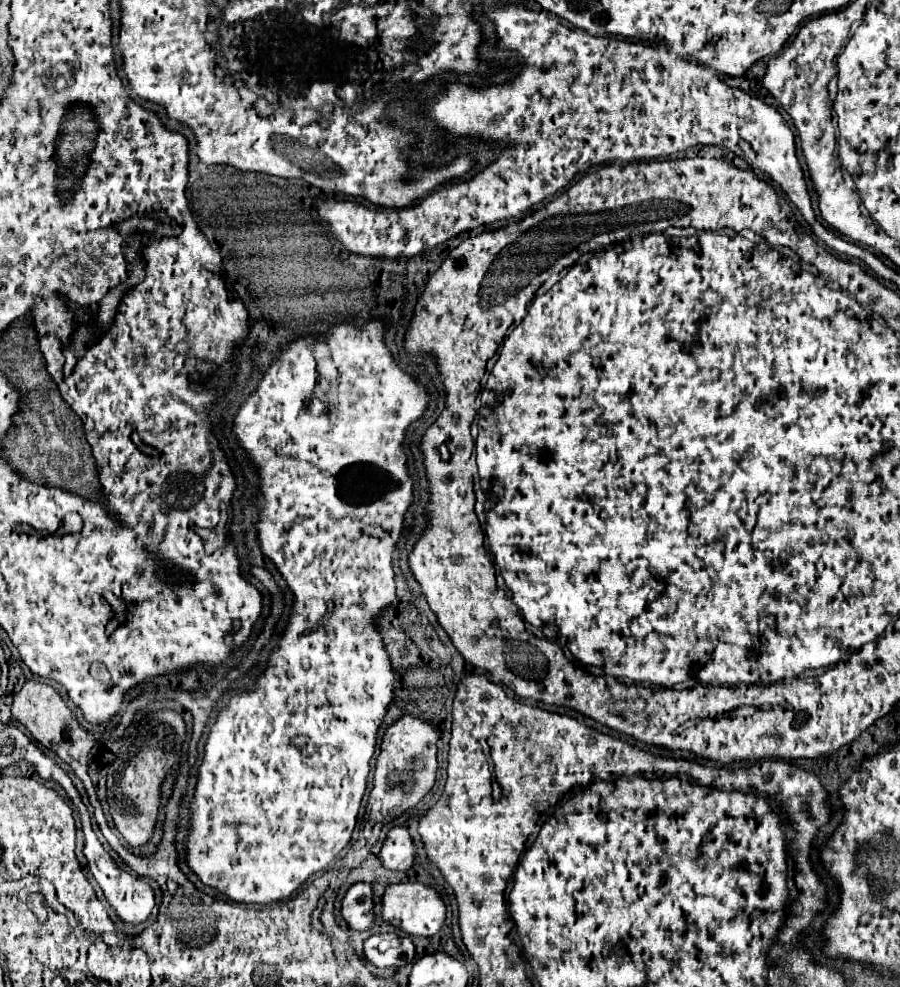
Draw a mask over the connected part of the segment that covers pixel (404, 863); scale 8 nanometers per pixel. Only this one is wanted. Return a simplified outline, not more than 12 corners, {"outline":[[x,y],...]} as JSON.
{"outline":[[393,828],[381,848],[389,870],[415,864],[413,838],[407,828]]}

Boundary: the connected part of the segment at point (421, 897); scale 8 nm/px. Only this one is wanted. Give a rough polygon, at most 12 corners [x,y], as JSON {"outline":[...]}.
{"outline":[[421,882],[385,890],[381,914],[407,934],[433,936],[447,908]]}

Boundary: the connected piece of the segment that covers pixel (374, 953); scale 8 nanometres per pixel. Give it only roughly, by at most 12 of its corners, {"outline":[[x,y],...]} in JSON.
{"outline":[[375,934],[365,958],[377,968],[413,962],[409,936]]}

